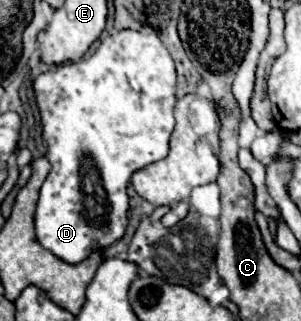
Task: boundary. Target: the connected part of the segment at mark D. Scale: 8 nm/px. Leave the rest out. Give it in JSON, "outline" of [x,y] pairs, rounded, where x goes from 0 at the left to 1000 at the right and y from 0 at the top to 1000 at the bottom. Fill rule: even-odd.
{"outline":[[[475,81],[468,93],[412,90],[412,97],[385,97],[372,109],[359,109],[352,121],[339,121],[339,134],[326,140],[326,153],[266,190],[246,196],[219,196],[199,202],[186,221],[153,221],[140,234],[126,234],[106,259],[113,296],[120,296],[120,327],[133,346],[133,377],[140,377],[140,433],[153,452],[153,495],[166,502],[173,526],[133,589],[133,620],[113,657],[113,720],[120,720],[120,745],[126,757],[159,776],[166,788],[179,788],[193,807],[206,807],[226,826],[252,826],[279,807],[292,807],[306,794],[306,782],[339,782],[365,763],[379,763],[385,751],[399,751],[419,726],[425,707],[425,607],[419,589],[432,576],[439,539],[452,539],[452,526],[478,526],[532,495],[545,495],[558,483],[558,439],[578,402],[578,321],[585,321],[585,215],[578,215],[578,190],[571,171],[558,165],[558,153],[545,146],[545,134],[518,115],[518,103],[502,84]]]}

